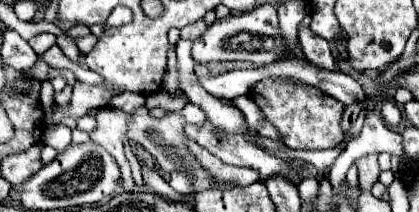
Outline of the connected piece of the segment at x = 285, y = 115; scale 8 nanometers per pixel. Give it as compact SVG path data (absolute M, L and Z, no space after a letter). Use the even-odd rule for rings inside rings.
M266 79L252 87L252 99L266 119L278 129L282 141L290 149L330 149L340 145L344 139L340 129L340 117L344 111L342 103L320 93L316 87Z

